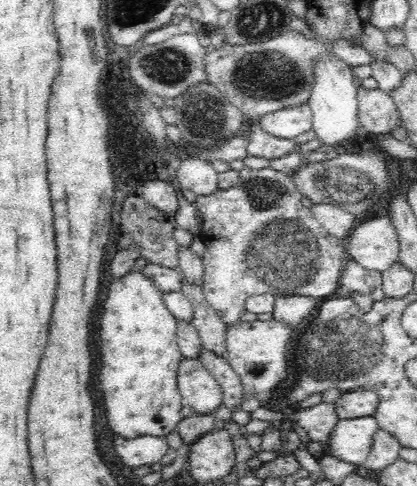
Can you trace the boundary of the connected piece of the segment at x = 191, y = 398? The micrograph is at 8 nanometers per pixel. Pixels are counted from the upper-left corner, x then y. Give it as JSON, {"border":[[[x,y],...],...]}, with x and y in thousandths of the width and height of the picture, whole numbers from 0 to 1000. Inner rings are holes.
{"border":[[[441,735],[424,767],[424,798],[453,837],[480,854],[513,854],[513,844],[535,831],[535,805],[525,786],[472,739]]]}

